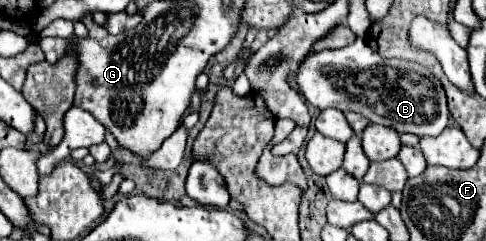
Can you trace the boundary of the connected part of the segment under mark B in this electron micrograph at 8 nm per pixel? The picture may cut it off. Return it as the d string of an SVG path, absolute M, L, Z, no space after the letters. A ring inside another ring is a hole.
M358 36L346 48L306 56L296 72L296 86L314 108L354 110L374 124L392 126L396 132L416 134L418 138L438 136L450 120L444 88L430 70L410 60L380 58L366 44L364 36Z

